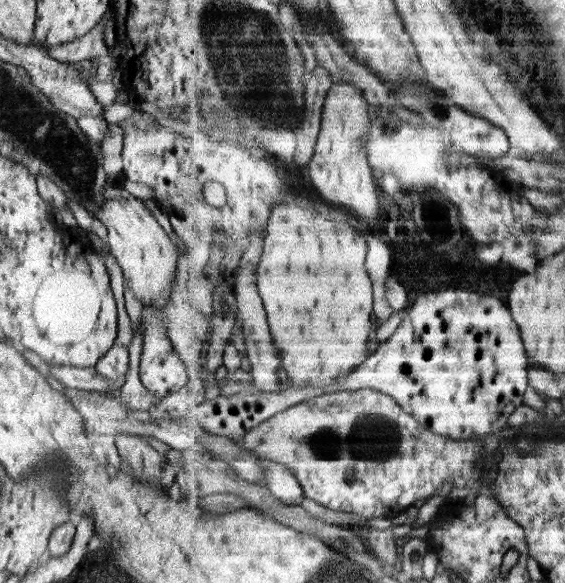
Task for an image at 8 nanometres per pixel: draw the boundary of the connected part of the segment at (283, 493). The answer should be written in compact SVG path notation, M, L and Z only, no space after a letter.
M262 460L262 463L267 478L266 485L272 489L275 496L291 505L305 503L308 498L306 490L291 466L274 460Z

